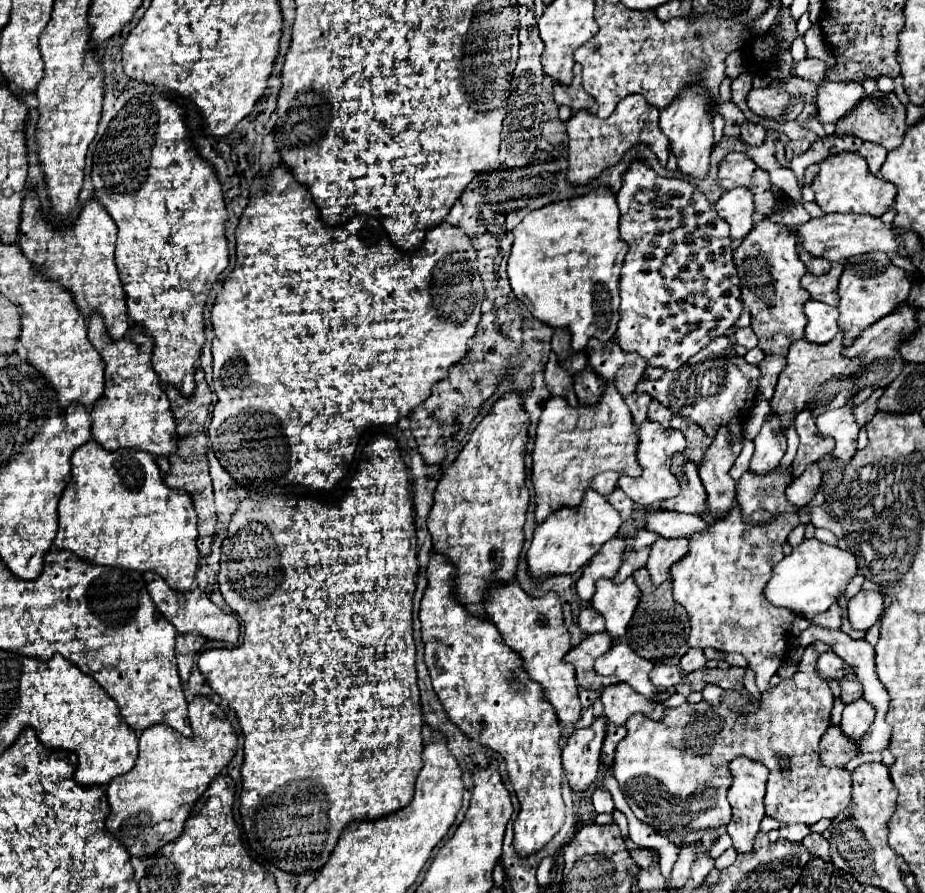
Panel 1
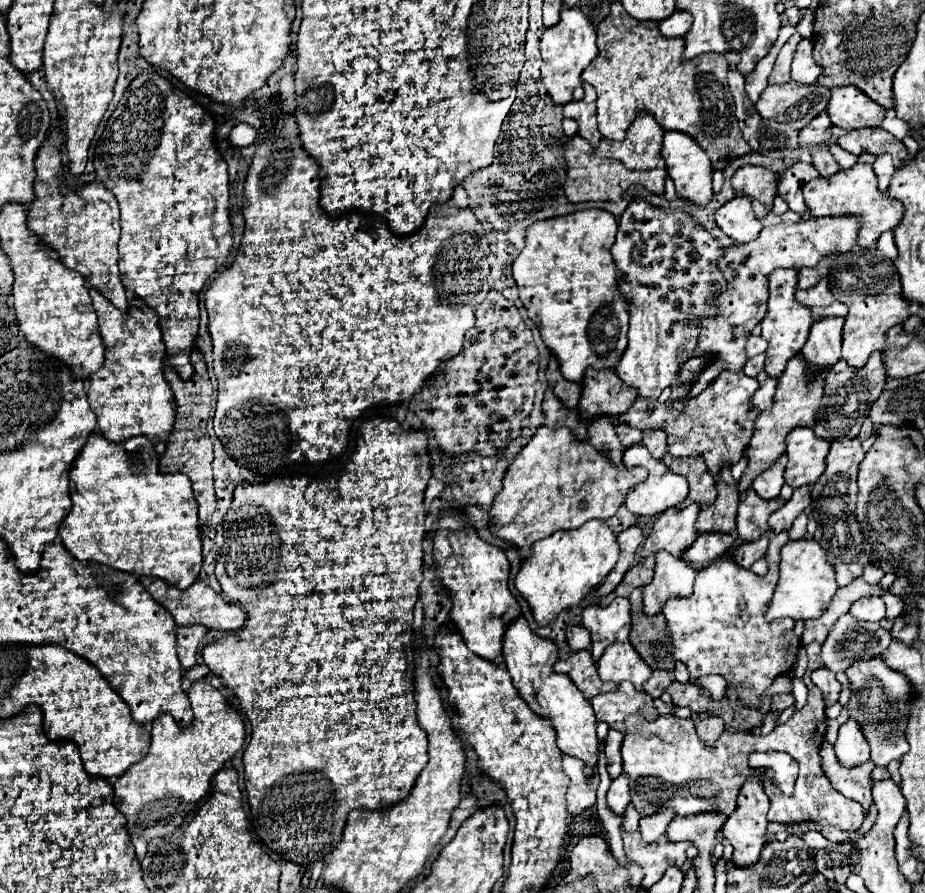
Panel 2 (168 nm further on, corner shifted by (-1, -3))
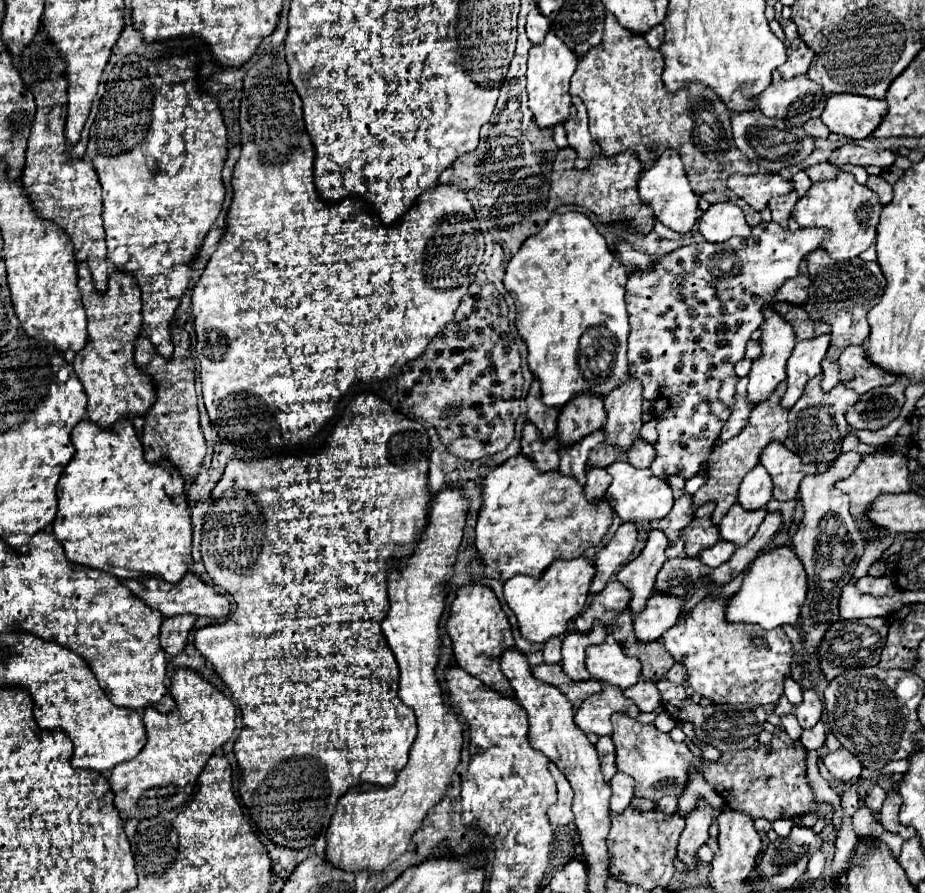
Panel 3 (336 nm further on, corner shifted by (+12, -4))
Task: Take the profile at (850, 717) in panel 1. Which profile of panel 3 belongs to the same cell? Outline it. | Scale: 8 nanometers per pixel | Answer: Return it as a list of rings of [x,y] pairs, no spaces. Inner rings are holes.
[[[839,748],[835,752],[829,752],[823,758],[823,764],[841,782],[851,782],[851,780],[859,778],[861,776],[861,770],[863,770],[861,768],[861,762],[847,748]]]

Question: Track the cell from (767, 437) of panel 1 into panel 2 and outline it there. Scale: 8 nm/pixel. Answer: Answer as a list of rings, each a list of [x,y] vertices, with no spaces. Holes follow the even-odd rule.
[[[782,455],[774,465],[770,465],[766,471],[762,471],[752,487],[762,499],[776,499],[780,495],[780,489],[784,485],[784,467],[786,467],[786,455]]]

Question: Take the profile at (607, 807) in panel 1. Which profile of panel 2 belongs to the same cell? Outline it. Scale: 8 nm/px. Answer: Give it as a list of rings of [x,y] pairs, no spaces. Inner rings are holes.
[[[622,773],[618,779],[612,781],[608,789],[608,807],[616,815],[622,815],[628,805],[630,805],[630,785],[628,785],[628,775]]]

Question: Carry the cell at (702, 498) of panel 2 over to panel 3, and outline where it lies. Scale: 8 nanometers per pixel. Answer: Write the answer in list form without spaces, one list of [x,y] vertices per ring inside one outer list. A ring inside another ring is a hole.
[[[669,476],[667,482],[675,492],[675,506],[661,522],[651,522],[651,528],[657,528],[657,530],[665,532],[669,536],[671,544],[673,544],[679,538],[681,530],[685,526],[689,526],[695,512],[693,512],[693,496],[685,492],[685,482],[687,480],[681,478],[681,476]]]

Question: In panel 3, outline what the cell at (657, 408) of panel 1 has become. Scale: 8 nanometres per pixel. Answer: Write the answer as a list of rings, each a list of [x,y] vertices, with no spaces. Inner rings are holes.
[[[637,438],[637,444],[633,444],[633,448],[627,452],[627,460],[633,462],[635,468],[649,468],[649,464],[655,460],[653,444]]]

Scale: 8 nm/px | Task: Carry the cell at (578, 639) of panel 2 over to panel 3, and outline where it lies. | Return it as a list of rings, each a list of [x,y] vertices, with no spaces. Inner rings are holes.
[[[559,638],[547,640],[543,656],[545,656],[547,664],[559,664],[561,662],[561,640]]]

